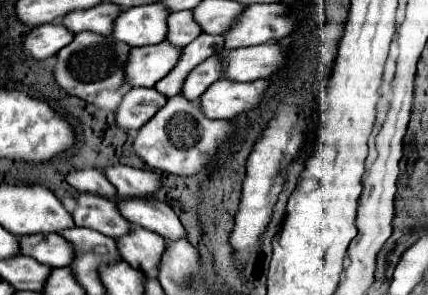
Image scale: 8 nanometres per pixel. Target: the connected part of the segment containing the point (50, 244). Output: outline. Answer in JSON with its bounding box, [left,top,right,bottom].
[19,233,73,267]

